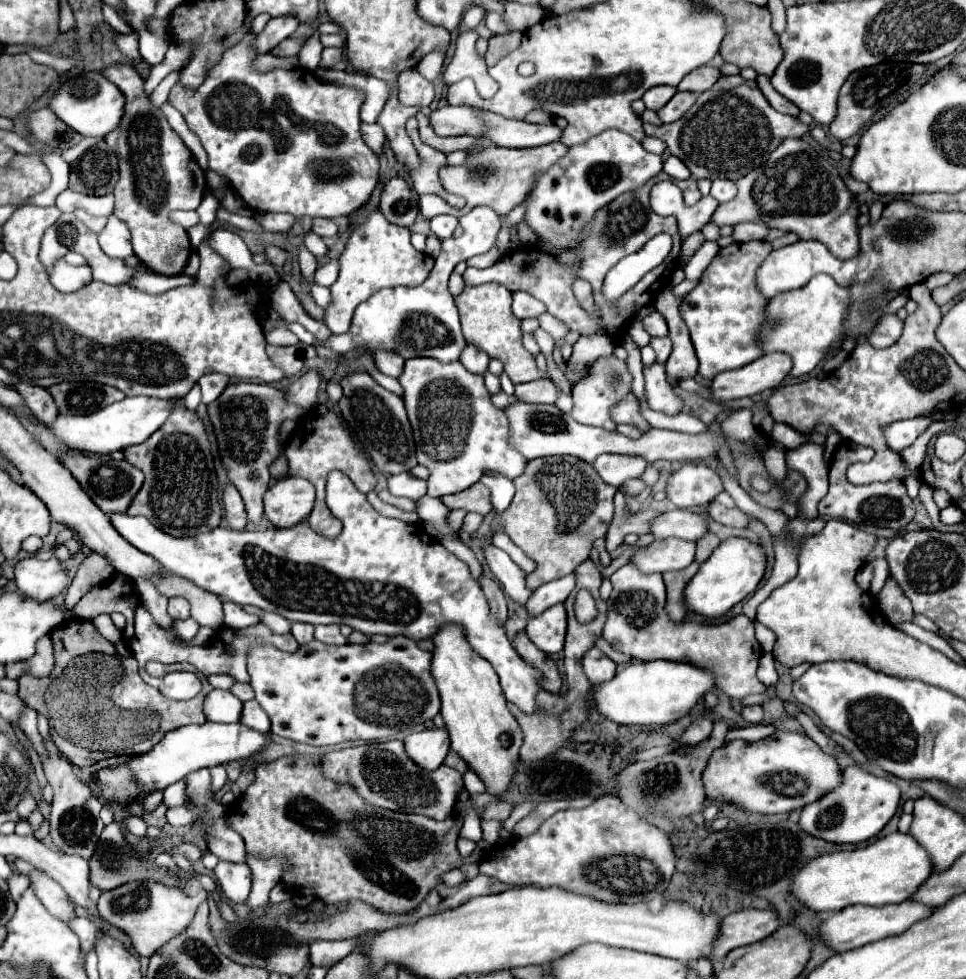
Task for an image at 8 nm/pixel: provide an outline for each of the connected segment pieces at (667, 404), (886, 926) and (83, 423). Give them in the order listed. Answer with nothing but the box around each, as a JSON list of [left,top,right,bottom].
[[643,364,681,414],[821,902,935,952],[49,396,173,454]]

